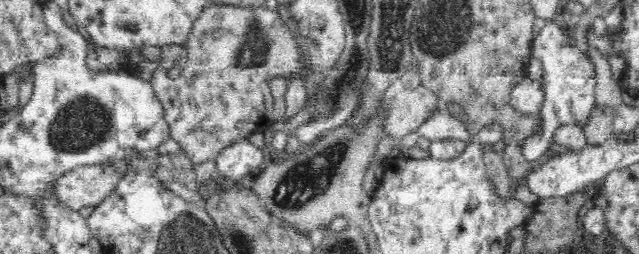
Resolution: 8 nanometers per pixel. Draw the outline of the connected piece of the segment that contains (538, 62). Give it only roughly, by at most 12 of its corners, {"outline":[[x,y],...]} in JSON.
{"outline":[[558,18],[532,41],[527,77],[542,83],[543,134],[523,144],[529,163],[557,128],[585,129],[595,65]]}

